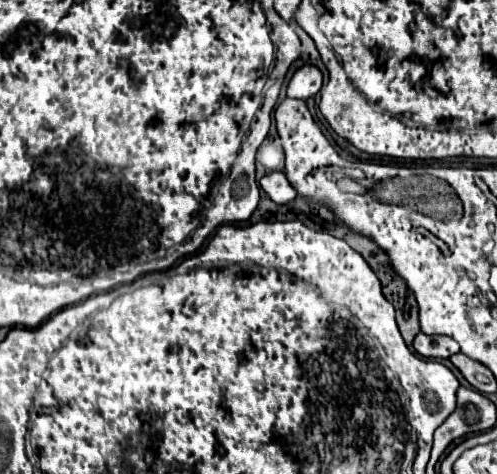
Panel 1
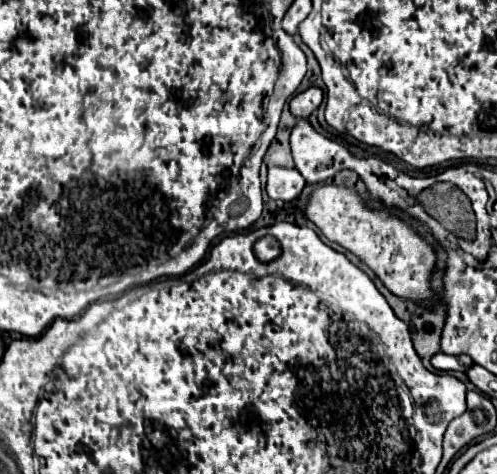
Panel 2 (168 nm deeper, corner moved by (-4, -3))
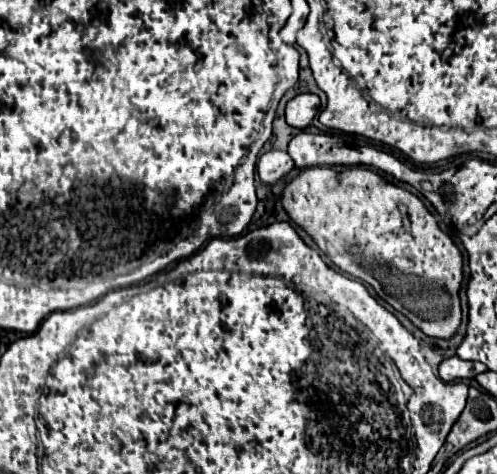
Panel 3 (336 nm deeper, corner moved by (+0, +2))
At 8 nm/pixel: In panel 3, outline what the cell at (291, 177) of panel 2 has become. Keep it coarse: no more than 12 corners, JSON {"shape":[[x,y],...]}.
{"shape":[[267,151],[257,173],[263,183],[275,185],[293,171],[287,151]]}

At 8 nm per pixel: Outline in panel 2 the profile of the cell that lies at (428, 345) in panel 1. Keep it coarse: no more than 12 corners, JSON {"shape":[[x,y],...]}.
{"shape":[[439,352],[431,364],[443,372],[467,372],[473,366],[469,356]]}

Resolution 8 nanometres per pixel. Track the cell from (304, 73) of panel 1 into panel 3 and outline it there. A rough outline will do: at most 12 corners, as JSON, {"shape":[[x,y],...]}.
{"shape":[[315,93],[295,95],[285,117],[291,127],[305,129],[319,111]]}

